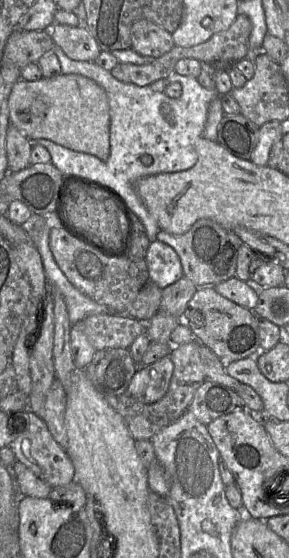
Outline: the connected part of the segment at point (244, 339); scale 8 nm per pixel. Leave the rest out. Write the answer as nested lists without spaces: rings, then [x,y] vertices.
[[[214,287],[198,288],[187,304],[187,309],[190,308],[196,311],[193,323],[189,322],[196,340],[210,348],[224,363],[247,358],[259,349],[259,318],[252,310],[219,294]]]

